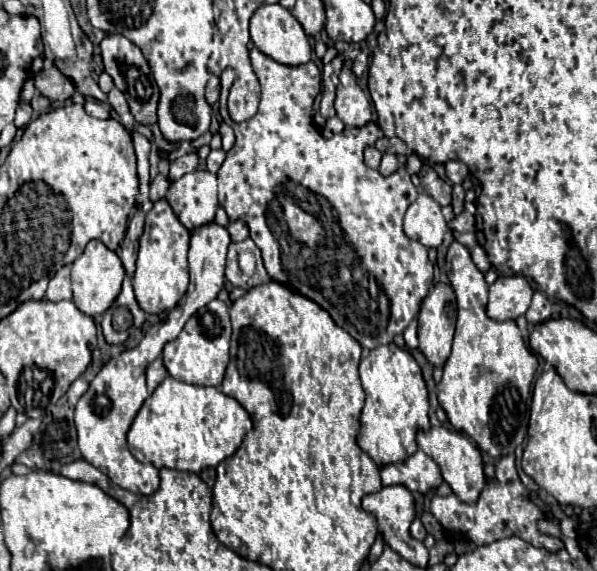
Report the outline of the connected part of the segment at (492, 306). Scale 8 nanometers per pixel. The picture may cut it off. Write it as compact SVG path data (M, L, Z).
M509 275L499 277L489 287L489 305L487 315L493 321L509 321L527 313L531 307L533 289L525 277Z

